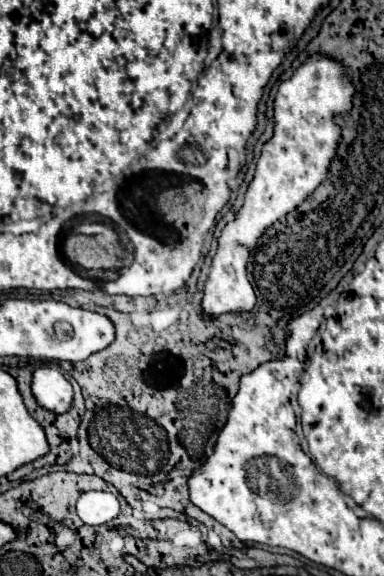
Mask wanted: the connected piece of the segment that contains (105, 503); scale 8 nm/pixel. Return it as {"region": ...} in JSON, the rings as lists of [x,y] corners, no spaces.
{"region":[[[88,491],[79,497],[76,513],[88,525],[102,525],[120,513],[120,505],[112,493]]]}

